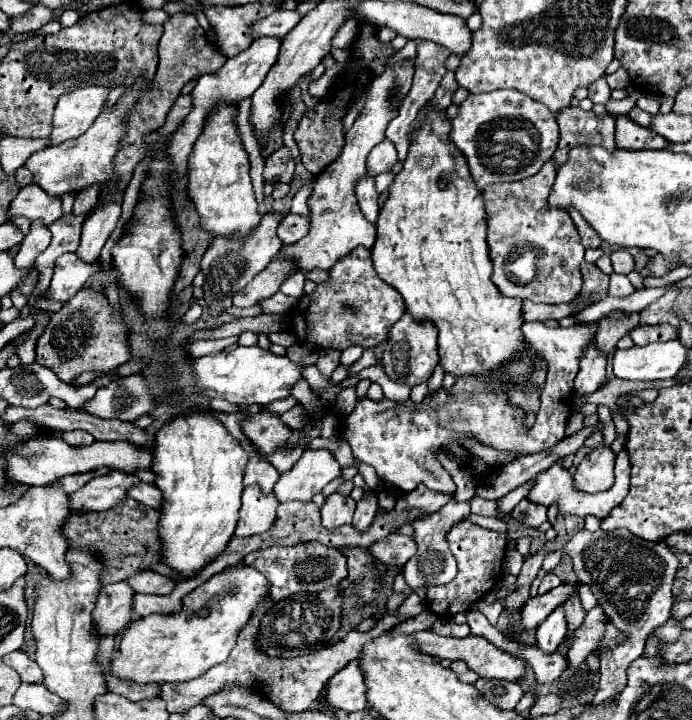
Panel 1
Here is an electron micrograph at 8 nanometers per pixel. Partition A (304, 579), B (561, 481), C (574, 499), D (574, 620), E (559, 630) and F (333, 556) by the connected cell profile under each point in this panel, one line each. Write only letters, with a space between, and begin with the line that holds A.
A F
B C
D
E

